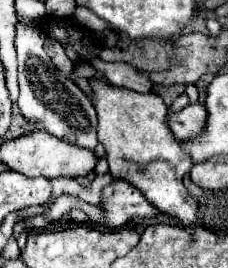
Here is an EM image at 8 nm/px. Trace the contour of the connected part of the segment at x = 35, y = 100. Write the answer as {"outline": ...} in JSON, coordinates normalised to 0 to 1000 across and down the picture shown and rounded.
{"outline":[[[114,86],[70,93],[70,190],[79,190],[79,310],[88,362],[79,399],[88,422],[123,451],[167,451],[193,489],[219,504],[281,519],[307,541],[342,541],[368,556],[421,556],[421,474],[430,437],[395,384],[395,362],[281,272],[263,272],[219,213],[193,190],[193,116],[175,101],[140,101]]]}

